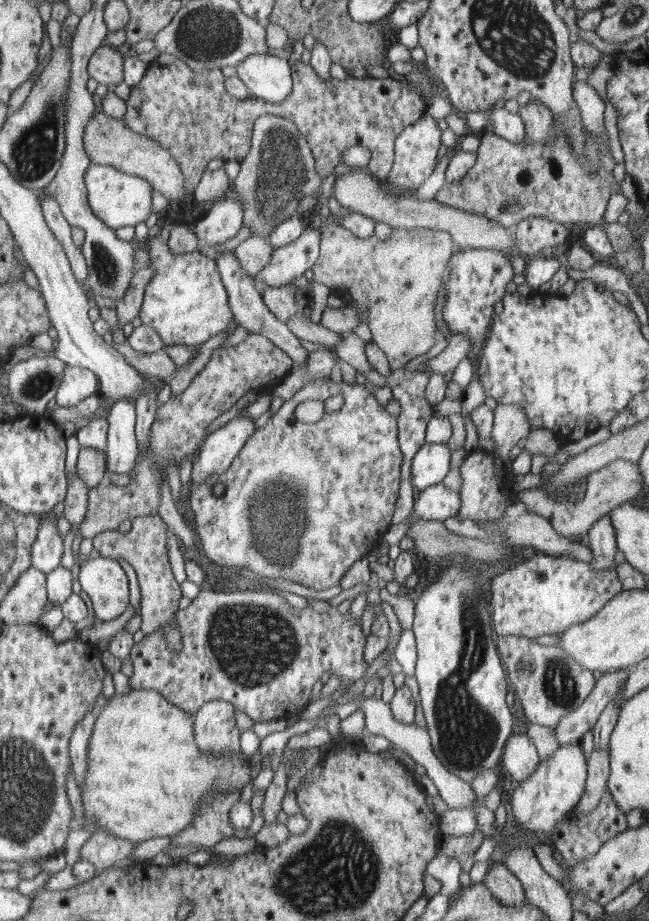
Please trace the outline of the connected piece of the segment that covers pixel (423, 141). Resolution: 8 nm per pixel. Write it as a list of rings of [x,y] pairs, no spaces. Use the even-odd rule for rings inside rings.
[[[424,114],[414,125],[408,125],[397,136],[395,141],[395,160],[391,172],[386,176],[386,182],[398,190],[417,190],[425,180],[428,180],[438,164],[438,152],[441,145],[442,131],[436,119]]]

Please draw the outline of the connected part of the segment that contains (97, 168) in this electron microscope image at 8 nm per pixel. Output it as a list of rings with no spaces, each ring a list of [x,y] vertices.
[[[91,164],[86,169],[84,180],[92,212],[114,231],[127,226],[135,227],[154,212],[150,204],[153,186],[150,186],[146,179],[142,180],[139,175],[128,174],[112,165]]]

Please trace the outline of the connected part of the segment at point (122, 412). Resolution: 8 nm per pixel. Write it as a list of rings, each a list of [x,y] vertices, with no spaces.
[[[128,400],[109,402],[106,446],[107,471],[128,474],[138,457],[135,436],[135,404]]]

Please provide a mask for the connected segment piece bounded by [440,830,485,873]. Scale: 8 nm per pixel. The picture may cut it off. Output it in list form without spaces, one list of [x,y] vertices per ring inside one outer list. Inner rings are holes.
[[[474,831],[471,835],[453,837],[444,835],[441,842],[440,854],[445,854],[456,859],[464,872],[470,872],[470,868],[474,865],[474,850],[479,848],[485,834],[482,831]]]

